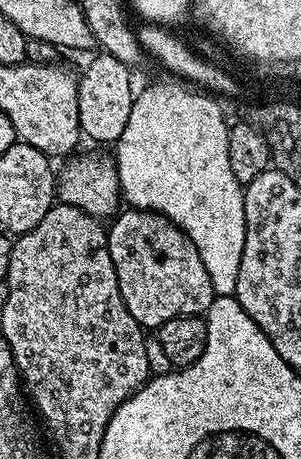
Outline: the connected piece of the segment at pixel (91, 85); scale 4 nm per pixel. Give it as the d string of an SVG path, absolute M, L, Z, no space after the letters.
M100 52L80 72L77 84L76 104L79 107L79 123L82 134L99 143L114 144L121 139L131 115L135 98L135 86L131 81L132 70L117 57Z

